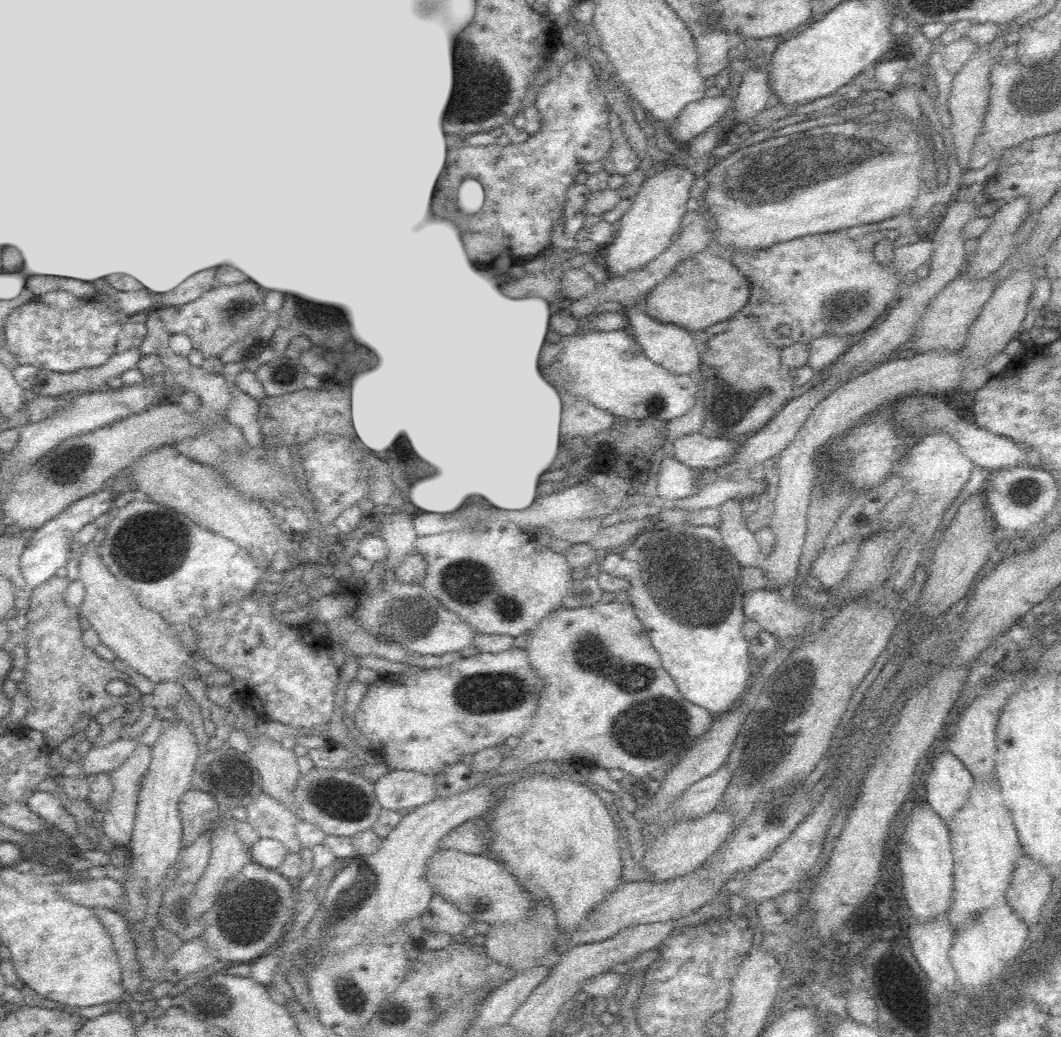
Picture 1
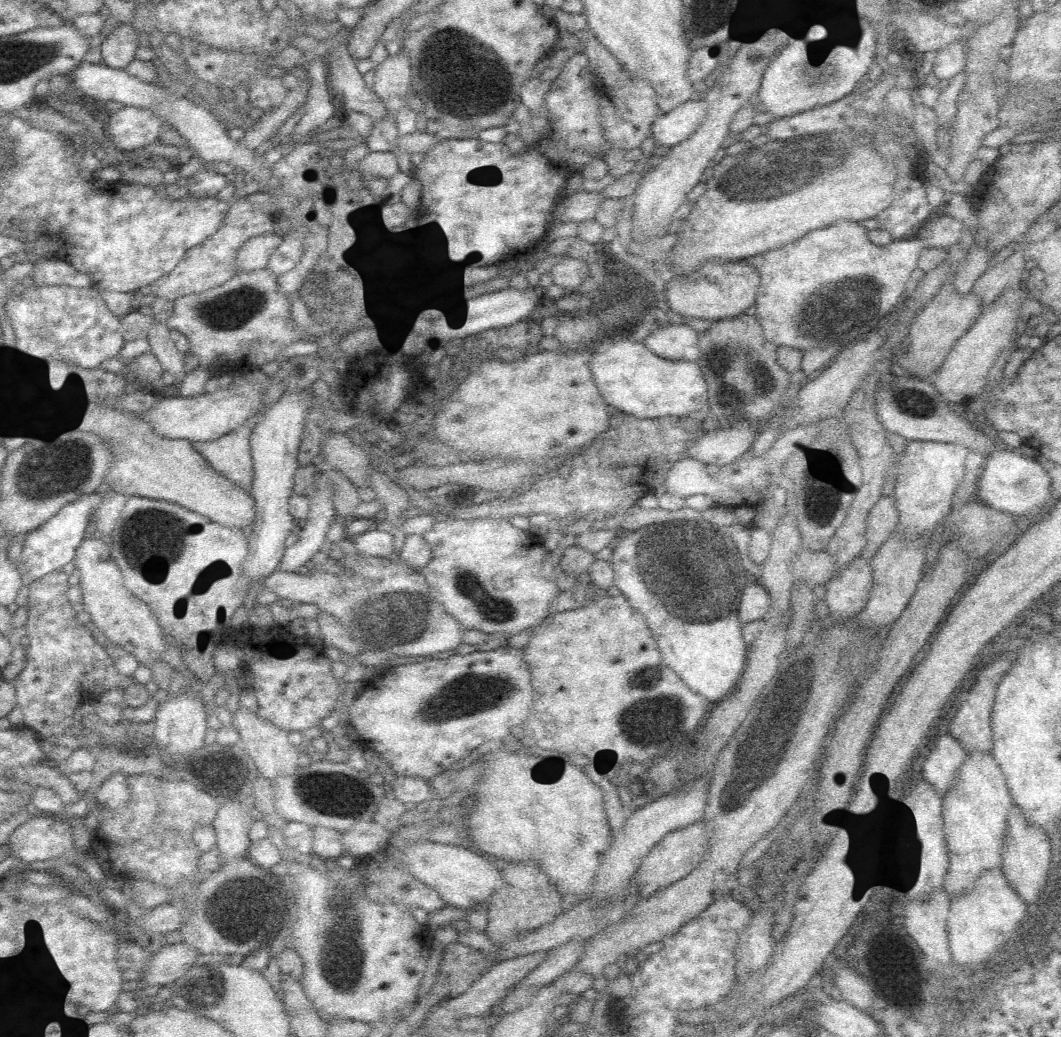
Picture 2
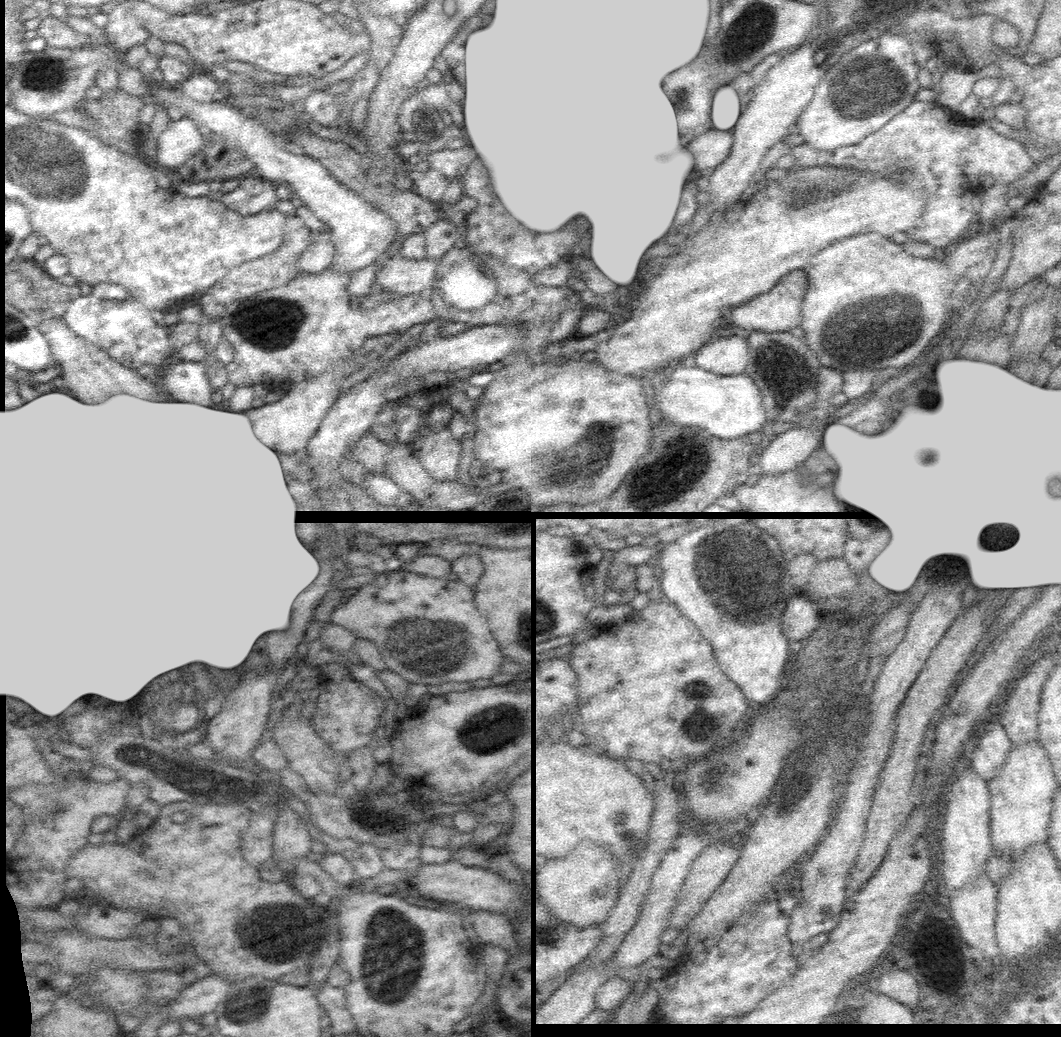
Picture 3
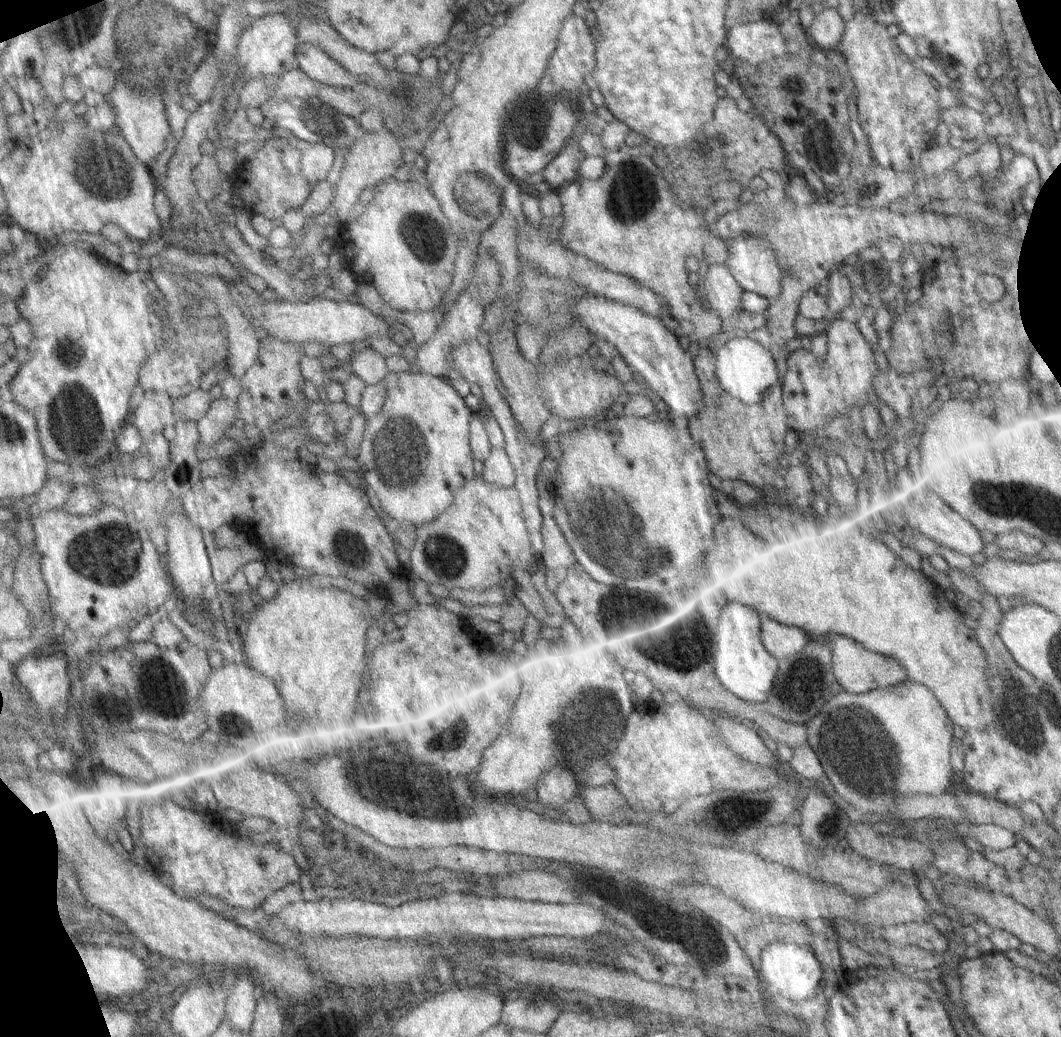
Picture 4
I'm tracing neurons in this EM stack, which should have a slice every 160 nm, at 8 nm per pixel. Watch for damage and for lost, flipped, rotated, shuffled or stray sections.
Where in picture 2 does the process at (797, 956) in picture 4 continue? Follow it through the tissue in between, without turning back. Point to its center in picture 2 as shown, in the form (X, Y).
(1010, 483)

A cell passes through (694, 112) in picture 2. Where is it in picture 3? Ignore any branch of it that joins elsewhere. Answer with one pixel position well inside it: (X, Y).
(705, 153)

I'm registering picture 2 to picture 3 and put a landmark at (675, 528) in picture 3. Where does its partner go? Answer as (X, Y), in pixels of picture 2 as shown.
(624, 515)

